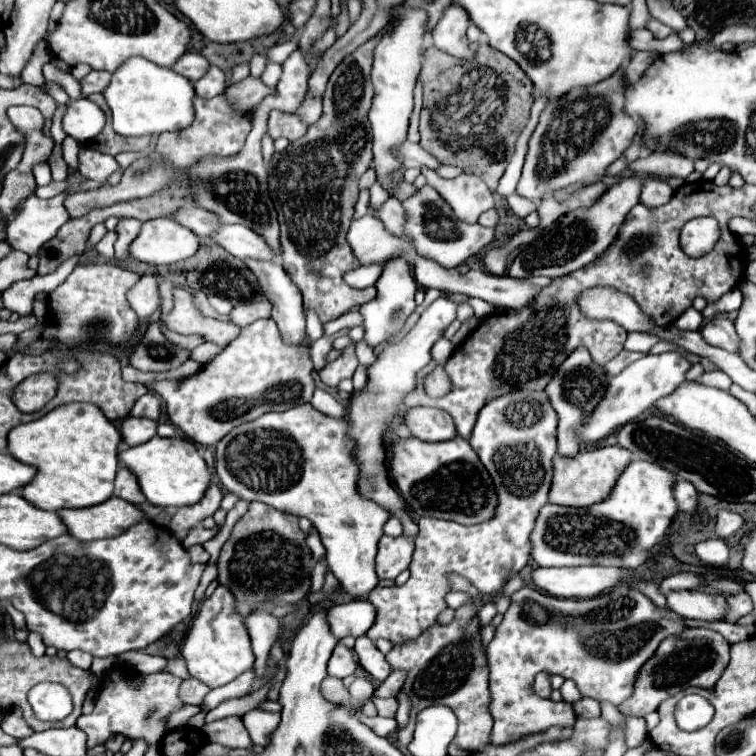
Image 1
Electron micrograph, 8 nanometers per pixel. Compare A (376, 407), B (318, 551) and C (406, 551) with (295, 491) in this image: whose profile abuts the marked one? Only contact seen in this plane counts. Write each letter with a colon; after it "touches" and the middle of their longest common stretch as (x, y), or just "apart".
A: touches (358, 470)
B: touches (320, 540)
C: touches (375, 557)

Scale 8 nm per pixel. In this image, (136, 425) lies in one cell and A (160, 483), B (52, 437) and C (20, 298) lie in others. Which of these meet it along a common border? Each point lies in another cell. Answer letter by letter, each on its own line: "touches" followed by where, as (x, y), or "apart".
A: touches (139, 444)
B: touches (120, 435)
C: apart

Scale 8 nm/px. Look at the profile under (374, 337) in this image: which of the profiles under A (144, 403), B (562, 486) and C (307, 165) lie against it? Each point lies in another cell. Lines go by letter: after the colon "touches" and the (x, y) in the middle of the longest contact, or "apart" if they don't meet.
A: apart
B: apart
C: touches (372, 298)

